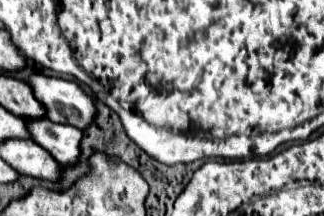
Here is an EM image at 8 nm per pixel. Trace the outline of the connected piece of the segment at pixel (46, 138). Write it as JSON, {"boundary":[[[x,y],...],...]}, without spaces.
{"boundary":[[[30,118],[26,120],[30,138],[52,154],[52,158],[64,166],[70,166],[78,160],[82,132],[70,124],[56,124],[48,118]]]}

